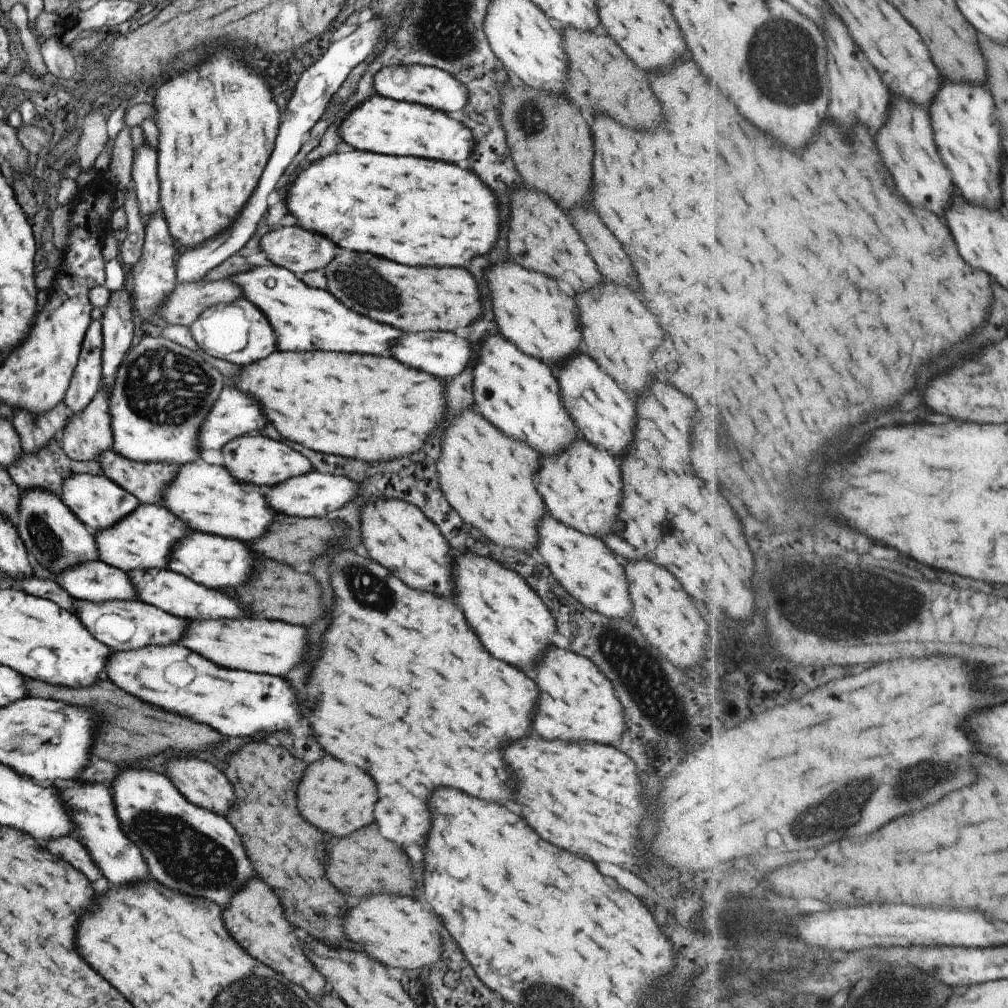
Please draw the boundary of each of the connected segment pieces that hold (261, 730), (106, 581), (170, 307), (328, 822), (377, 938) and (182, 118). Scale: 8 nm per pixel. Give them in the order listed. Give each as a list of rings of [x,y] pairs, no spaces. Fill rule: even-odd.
[[[178,644],[144,646],[126,652],[111,651],[104,672],[128,694],[196,722],[210,724],[228,738],[258,740],[260,736],[298,728],[302,720],[300,704],[288,680],[268,674],[228,670]]]
[[[90,561],[83,563],[78,567],[73,567],[68,571],[60,572],[60,574],[50,574],[40,566],[32,565],[35,572],[34,577],[54,580],[62,590],[68,592],[68,596],[75,599],[90,600],[90,602],[104,602],[110,600],[136,600],[138,601],[138,592],[130,580],[127,572],[123,572],[118,568],[106,565],[104,562]]]
[[[228,279],[219,281],[177,282],[169,298],[160,306],[161,318],[170,325],[190,326],[203,310],[216,304],[230,304],[243,297],[238,284]]]
[[[332,756],[310,764],[300,782],[298,806],[308,822],[324,830],[328,836],[348,836],[362,826],[374,822],[374,808],[378,802],[378,790],[374,780],[360,768],[338,762]],[[306,788],[306,790],[304,790]]]
[[[376,894],[374,898],[362,897],[356,908],[347,908],[344,916],[344,936],[353,948],[366,950],[376,962],[388,968],[418,970],[432,967],[442,956],[442,918],[432,912],[430,904],[408,896]]]
[[[232,50],[218,52],[198,70],[170,78],[170,82],[158,88],[154,106],[160,132],[156,149],[160,209],[179,249],[186,246],[192,250],[196,244],[204,244],[212,236],[228,230],[256,190],[280,126],[281,114],[268,88],[270,84],[250,70]]]

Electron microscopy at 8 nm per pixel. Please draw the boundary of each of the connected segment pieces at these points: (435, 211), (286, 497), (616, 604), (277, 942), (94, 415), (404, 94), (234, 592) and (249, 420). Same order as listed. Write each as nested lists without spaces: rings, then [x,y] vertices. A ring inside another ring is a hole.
[[[350,150],[350,152],[336,152],[314,160],[312,166],[304,168],[304,172],[292,182],[288,200],[286,200],[286,210],[296,218],[296,226],[304,228],[308,232],[326,236],[341,249],[356,251],[359,253],[373,254],[374,256],[388,258],[400,264],[408,266],[466,266],[472,258],[476,256],[486,256],[498,242],[498,230],[500,230],[500,212],[498,212],[498,200],[494,192],[470,170],[464,170],[454,163],[436,161],[427,158],[418,158],[410,155],[384,155],[368,151]]]
[[[316,469],[302,474],[292,476],[280,484],[266,488],[266,502],[276,513],[287,514],[291,517],[302,518],[327,518],[342,506],[346,506],[354,499],[358,492],[358,484],[346,476],[334,473],[323,473]]]
[[[546,514],[540,524],[536,549],[546,561],[552,576],[566,588],[566,592],[592,612],[612,620],[628,620],[632,614],[632,599],[623,560],[606,546],[603,539],[588,536],[564,522],[558,522],[552,514]]]
[[[257,875],[252,876],[244,886],[234,894],[232,906],[222,910],[222,922],[230,934],[234,934],[234,940],[242,944],[254,958],[258,956],[260,962],[270,966],[274,972],[286,976],[290,982],[304,988],[310,996],[317,1001],[326,992],[331,992],[324,976],[304,954],[304,948],[300,946],[301,933],[286,920],[284,908],[278,900],[278,896],[272,892],[270,886]]]
[[[101,384],[94,399],[64,428],[60,441],[63,452],[74,461],[96,461],[113,450],[113,433],[109,414],[110,387]]]
[[[388,66],[374,76],[374,92],[376,95],[391,98],[392,100],[423,104],[442,112],[456,112],[464,110],[468,102],[468,90],[445,70],[424,66]]]
[[[262,560],[254,570],[258,570],[258,574],[254,572],[252,576],[254,580],[248,578],[246,584],[234,586],[234,589],[220,588],[220,592],[224,592],[228,598],[234,597],[234,600],[238,600],[246,608],[246,612],[252,612],[254,617],[262,616],[262,619],[282,620],[302,626],[312,626],[322,618],[322,590],[311,574],[300,574],[289,564],[280,564],[274,560]]]
[[[226,380],[216,402],[214,402],[214,406],[212,406],[206,420],[202,422],[202,426],[198,430],[198,446],[200,446],[201,450],[209,448],[221,450],[221,447],[228,444],[230,440],[266,427],[266,422],[268,420],[266,420],[266,416],[262,412],[260,402],[254,396],[240,392],[236,386],[232,386],[232,383]]]

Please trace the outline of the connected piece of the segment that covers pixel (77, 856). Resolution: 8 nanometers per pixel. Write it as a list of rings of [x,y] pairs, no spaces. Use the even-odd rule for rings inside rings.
[[[64,836],[64,838],[60,838],[60,840],[54,840],[52,844],[48,842],[46,848],[52,850],[54,856],[70,862],[76,870],[84,872],[84,876],[90,880],[90,884],[92,884],[92,888],[96,890],[96,894],[100,894],[100,896],[106,894],[110,882],[104,878],[104,874],[100,872],[100,868],[98,868],[98,866],[94,864],[94,860],[88,856],[88,850],[86,850],[78,840],[70,838],[70,836]]]

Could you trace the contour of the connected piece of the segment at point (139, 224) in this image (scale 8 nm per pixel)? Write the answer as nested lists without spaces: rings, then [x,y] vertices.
[[[133,180],[125,189],[125,196],[123,207],[128,217],[128,225],[125,228],[127,236],[120,244],[119,251],[122,262],[132,267],[138,263],[143,252],[146,222],[139,214],[139,205],[135,196]]]

